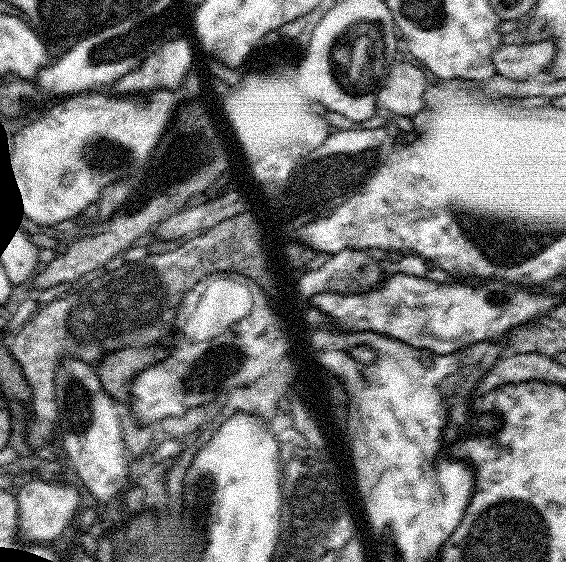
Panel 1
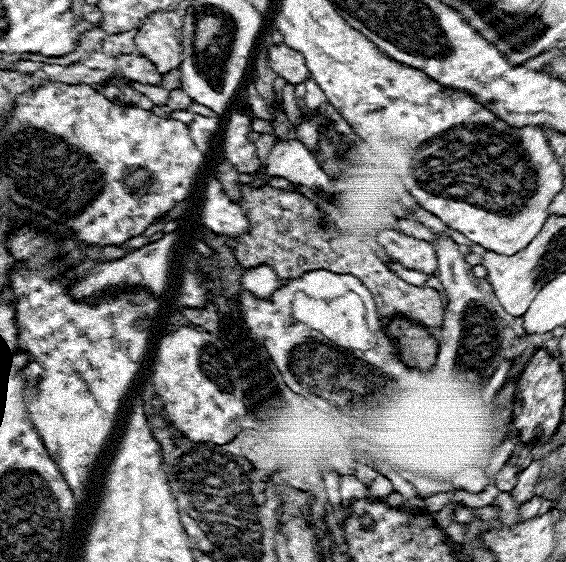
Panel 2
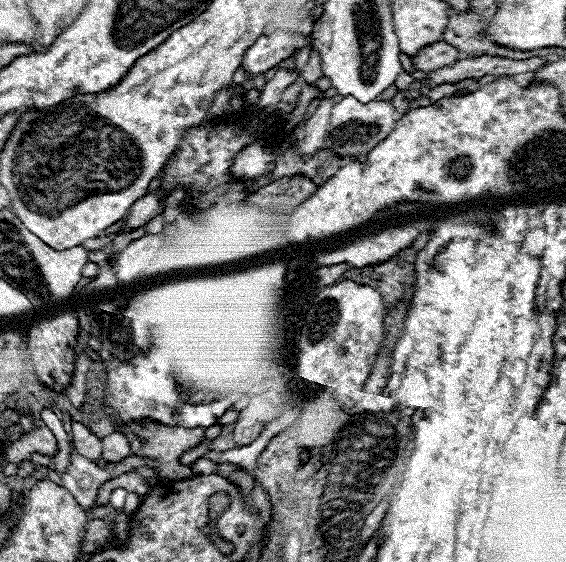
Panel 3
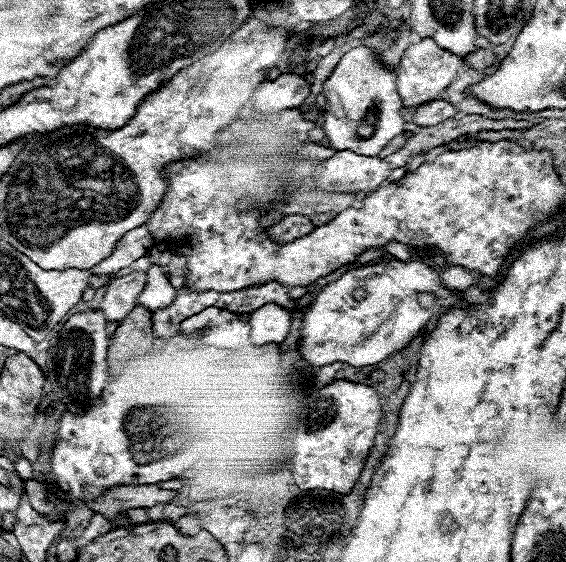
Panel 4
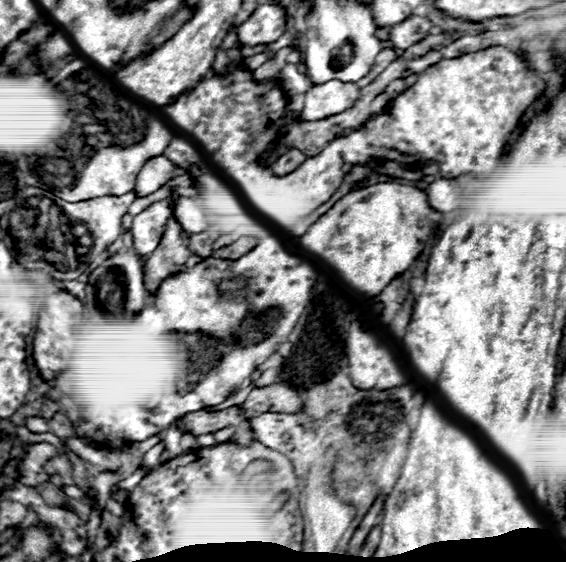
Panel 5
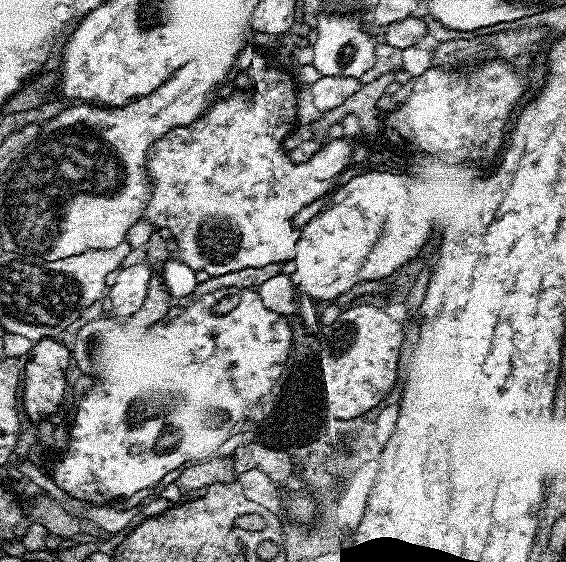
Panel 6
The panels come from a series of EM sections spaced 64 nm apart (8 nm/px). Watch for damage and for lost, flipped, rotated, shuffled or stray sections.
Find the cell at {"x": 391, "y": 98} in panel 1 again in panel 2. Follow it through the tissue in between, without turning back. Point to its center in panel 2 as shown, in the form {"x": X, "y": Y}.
{"x": 159, "y": 39}

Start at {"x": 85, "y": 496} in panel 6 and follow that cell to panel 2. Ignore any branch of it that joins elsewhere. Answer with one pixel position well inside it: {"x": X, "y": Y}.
{"x": 369, "y": 390}

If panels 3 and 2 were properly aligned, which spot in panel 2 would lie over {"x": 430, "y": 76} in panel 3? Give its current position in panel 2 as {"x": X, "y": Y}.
{"x": 152, "y": 90}

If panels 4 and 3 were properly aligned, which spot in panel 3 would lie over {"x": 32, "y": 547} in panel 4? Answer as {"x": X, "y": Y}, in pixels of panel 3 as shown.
{"x": 84, "y": 493}

